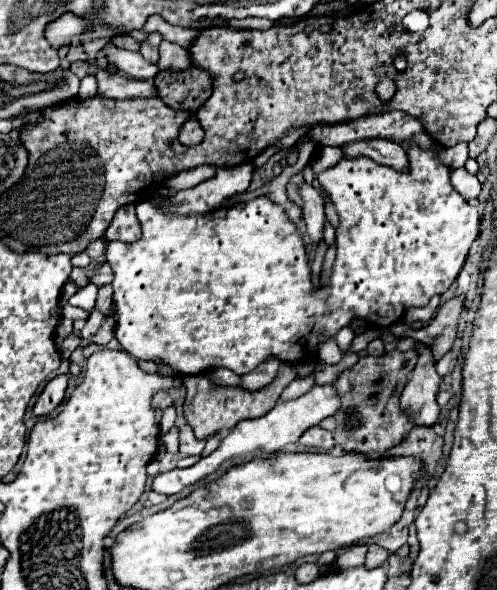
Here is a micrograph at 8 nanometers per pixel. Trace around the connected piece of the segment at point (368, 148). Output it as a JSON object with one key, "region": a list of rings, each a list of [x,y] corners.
{"region":[[[357,140],[351,144],[343,146],[343,152],[347,158],[357,158],[357,156],[369,156],[377,164],[391,166],[397,172],[407,172],[409,160],[407,152],[401,144],[389,142],[389,140]]]}

